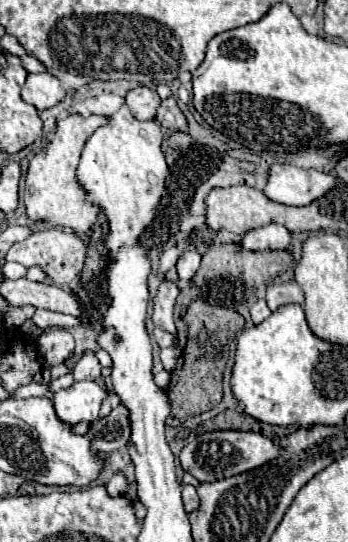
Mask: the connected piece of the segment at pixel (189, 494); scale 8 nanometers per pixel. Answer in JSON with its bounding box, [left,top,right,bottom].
[182,485,200,513]

